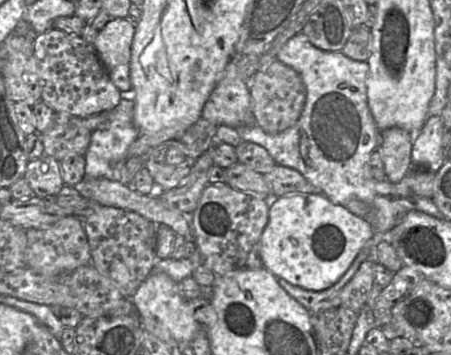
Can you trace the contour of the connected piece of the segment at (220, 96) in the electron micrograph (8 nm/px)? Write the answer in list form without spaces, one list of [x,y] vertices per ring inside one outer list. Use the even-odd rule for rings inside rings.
[[[234,54],[228,63],[222,78],[217,83],[202,110],[202,118],[217,126],[226,125],[232,128],[255,125],[252,100],[249,86],[238,74],[238,63],[243,56]]]

